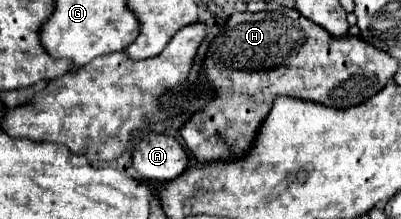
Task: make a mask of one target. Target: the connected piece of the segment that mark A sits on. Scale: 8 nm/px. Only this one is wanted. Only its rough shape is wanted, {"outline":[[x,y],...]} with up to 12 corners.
{"outline":[[144,133],[132,151],[142,179],[170,181],[188,153],[170,135]]}

